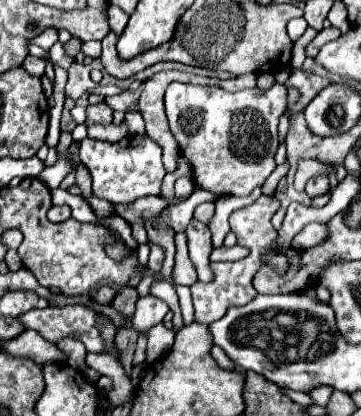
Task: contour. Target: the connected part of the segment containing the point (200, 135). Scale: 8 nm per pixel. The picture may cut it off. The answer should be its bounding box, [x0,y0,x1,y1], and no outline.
[164,83,286,197]

